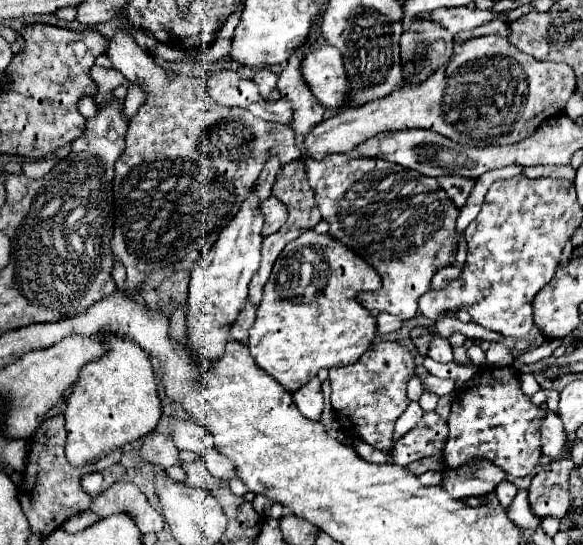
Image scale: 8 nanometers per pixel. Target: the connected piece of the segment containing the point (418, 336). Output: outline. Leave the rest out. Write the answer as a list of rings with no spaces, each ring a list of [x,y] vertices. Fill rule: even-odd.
[[[415,327],[413,331],[411,331],[411,339],[413,339],[413,343],[415,343],[415,347],[417,347],[417,351],[419,351],[419,355],[427,355],[427,347],[429,347],[429,341],[433,339],[433,335],[429,333],[429,329],[427,327]]]

